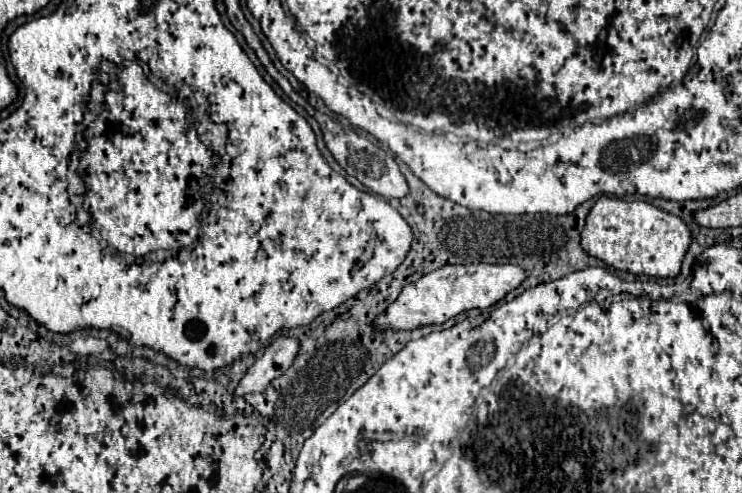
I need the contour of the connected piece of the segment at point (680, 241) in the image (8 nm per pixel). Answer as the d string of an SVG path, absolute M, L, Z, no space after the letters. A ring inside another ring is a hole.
M601 197L595 203L581 233L581 247L589 255L615 269L661 279L673 279L681 273L681 263L689 245L691 229L681 217L645 201L621 201L611 197Z

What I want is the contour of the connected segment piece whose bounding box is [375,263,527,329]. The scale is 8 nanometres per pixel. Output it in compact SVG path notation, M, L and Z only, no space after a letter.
M445 265L429 275L423 275L411 285L405 285L395 303L387 307L387 313L379 315L375 321L377 329L415 329L421 325L445 323L447 319L469 311L485 309L501 301L507 293L517 289L527 279L527 273L519 265Z

